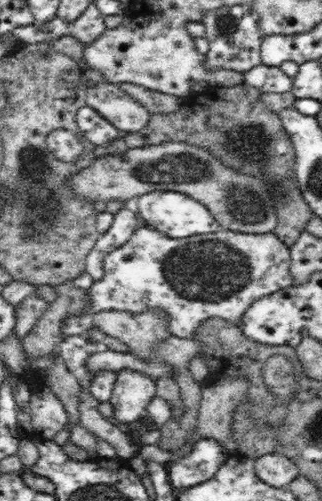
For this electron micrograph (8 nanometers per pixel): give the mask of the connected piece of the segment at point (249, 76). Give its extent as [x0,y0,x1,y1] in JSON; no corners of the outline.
[244,64,292,93]

